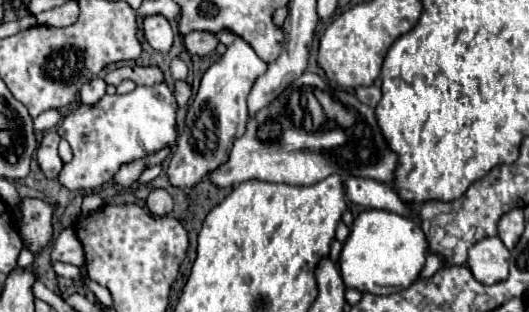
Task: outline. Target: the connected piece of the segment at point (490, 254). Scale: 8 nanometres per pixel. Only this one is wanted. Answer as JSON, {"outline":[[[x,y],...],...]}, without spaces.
{"outline":[[[493,236],[477,242],[469,250],[467,266],[481,284],[497,284],[509,276],[509,258],[511,254],[505,244]]]}

